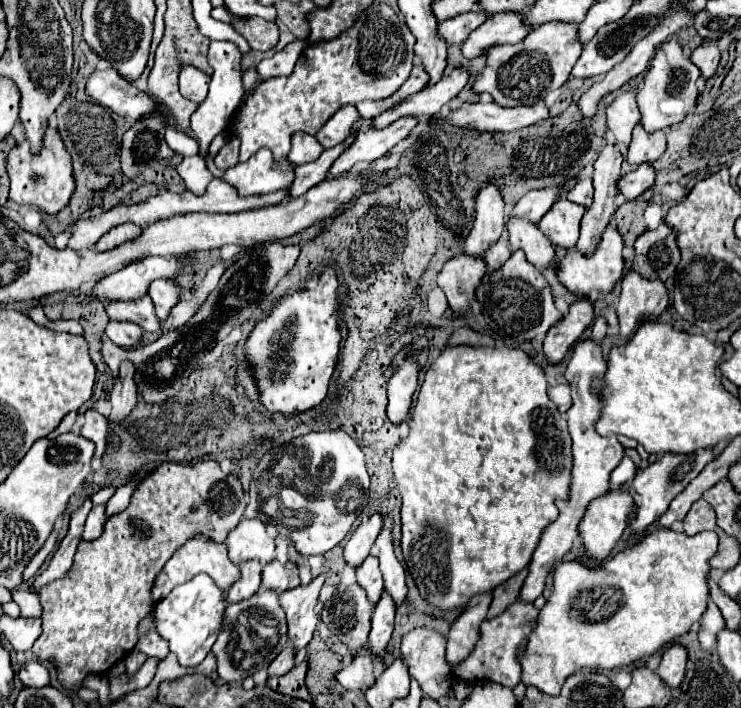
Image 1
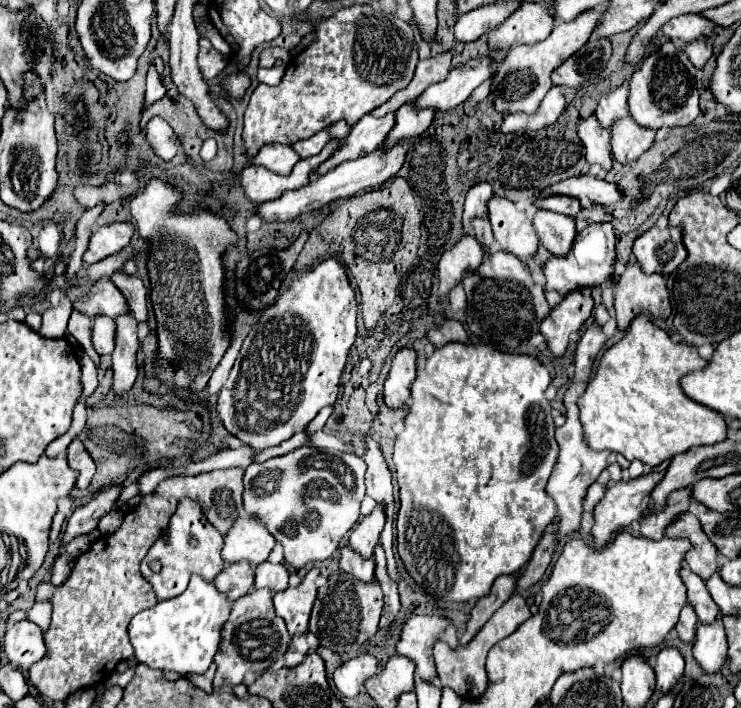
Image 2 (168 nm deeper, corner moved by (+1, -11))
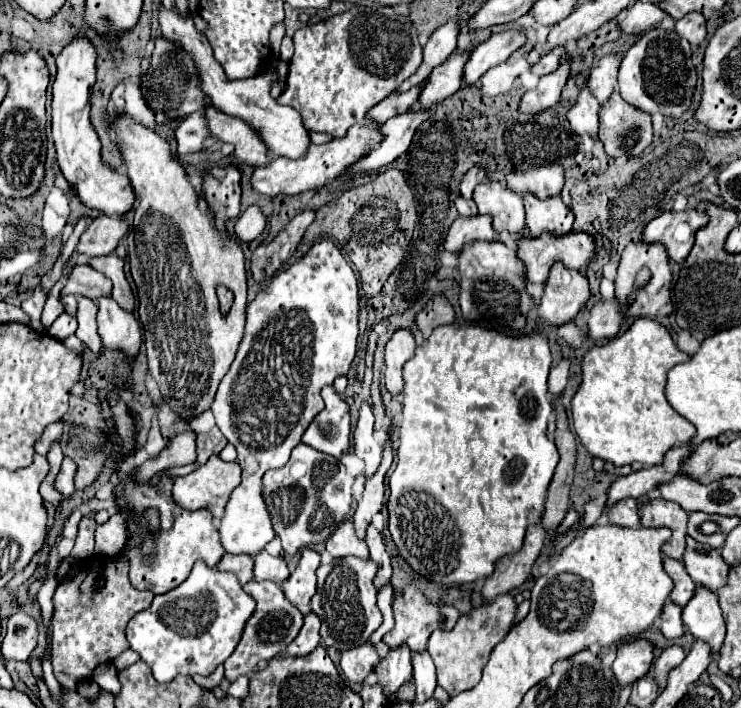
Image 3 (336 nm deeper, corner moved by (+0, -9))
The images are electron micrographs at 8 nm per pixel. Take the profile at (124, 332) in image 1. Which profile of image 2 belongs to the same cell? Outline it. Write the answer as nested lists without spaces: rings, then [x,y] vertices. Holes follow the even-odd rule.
[[[99,315],[93,325],[93,347],[99,355],[113,353],[115,349],[115,337],[117,337],[117,325],[113,319]]]

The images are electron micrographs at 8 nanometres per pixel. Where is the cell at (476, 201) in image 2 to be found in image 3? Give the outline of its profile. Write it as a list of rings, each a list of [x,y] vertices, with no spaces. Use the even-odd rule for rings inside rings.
[[[474,165],[460,181],[460,195],[464,195],[466,199],[472,199],[472,191],[478,183],[482,183],[486,179],[486,171],[480,165]]]

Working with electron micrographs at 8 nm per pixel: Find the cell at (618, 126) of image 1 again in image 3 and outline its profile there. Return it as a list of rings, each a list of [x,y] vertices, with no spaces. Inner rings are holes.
[[[624,53],[606,55],[590,71],[590,77],[588,77],[586,85],[590,87],[590,91],[594,93],[594,97],[598,97],[600,103],[606,103],[610,99],[610,91],[614,91],[614,87],[616,87],[618,65],[620,65],[622,57],[624,57]]]

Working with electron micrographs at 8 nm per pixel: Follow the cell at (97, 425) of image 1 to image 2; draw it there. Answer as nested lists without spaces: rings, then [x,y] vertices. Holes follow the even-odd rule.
[[[75,439],[75,441],[69,445],[69,455],[67,455],[67,459],[69,459],[69,463],[73,465],[73,469],[79,471],[79,477],[77,477],[75,487],[79,487],[79,489],[89,487],[89,483],[91,483],[91,479],[93,479],[93,475],[95,475],[95,461],[93,461],[93,457],[89,455],[89,451],[85,449],[85,445],[83,445],[79,439]]]

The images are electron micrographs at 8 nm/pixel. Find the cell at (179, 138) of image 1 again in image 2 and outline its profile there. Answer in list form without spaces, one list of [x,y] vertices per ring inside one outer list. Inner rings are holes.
[[[153,117],[147,123],[145,137],[157,157],[161,157],[163,161],[171,161],[175,157],[175,153],[179,149],[179,139],[163,117]]]

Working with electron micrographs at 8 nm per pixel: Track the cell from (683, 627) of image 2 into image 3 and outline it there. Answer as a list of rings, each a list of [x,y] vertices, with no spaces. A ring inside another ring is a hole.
[[[666,601],[662,607],[660,615],[660,631],[666,639],[678,639],[684,633],[684,623],[682,623],[682,607]]]

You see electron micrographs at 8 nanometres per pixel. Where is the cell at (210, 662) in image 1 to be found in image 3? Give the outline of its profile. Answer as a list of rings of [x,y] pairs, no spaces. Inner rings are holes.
[[[220,665],[212,675],[208,675],[208,677],[200,677],[200,685],[206,687],[206,689],[214,689],[214,687],[220,685],[222,679],[224,679],[224,667]]]

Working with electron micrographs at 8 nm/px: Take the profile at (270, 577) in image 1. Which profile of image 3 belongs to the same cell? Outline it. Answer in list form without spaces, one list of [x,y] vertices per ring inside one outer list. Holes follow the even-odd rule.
[[[260,551],[254,557],[254,581],[284,581],[290,575],[288,565],[282,557],[272,557],[268,551]]]

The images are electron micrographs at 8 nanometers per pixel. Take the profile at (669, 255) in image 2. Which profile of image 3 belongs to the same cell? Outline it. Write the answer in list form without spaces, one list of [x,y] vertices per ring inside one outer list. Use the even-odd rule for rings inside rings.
[[[696,209],[666,211],[644,227],[644,241],[646,243],[660,241],[662,245],[666,245],[670,259],[680,263],[688,257],[694,245],[696,231],[702,229],[706,223],[708,215]]]

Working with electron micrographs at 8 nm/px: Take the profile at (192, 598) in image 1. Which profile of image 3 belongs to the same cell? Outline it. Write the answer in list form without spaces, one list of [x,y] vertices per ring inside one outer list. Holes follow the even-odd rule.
[[[196,561],[192,567],[192,573],[184,583],[180,583],[176,589],[164,595],[156,595],[148,609],[144,609],[142,613],[136,613],[130,619],[126,627],[126,635],[128,635],[130,647],[136,653],[140,653],[142,661],[150,665],[154,679],[158,683],[170,683],[178,675],[188,675],[188,677],[210,675],[218,665],[222,665],[232,655],[232,651],[240,643],[244,625],[252,617],[254,609],[256,609],[254,599],[248,593],[244,593],[234,573],[218,571],[216,567],[208,567],[204,561]]]

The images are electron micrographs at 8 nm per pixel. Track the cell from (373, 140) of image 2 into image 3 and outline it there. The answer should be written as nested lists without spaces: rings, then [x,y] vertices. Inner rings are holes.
[[[420,83],[420,85],[412,87],[412,89],[408,89],[406,93],[398,93],[398,91],[390,93],[384,101],[380,101],[376,107],[372,107],[372,111],[370,111],[366,117],[370,117],[372,121],[378,121],[378,123],[382,125],[382,123],[388,121],[390,117],[406,113],[406,111],[418,101],[420,91],[422,91],[422,85],[424,85],[424,83]]]

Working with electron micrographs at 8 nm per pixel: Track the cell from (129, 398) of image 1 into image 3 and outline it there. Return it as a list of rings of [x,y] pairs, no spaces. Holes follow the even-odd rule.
[[[100,297],[98,301],[98,333],[104,347],[122,351],[126,357],[134,357],[142,345],[142,331],[134,313],[124,311],[112,297]]]

